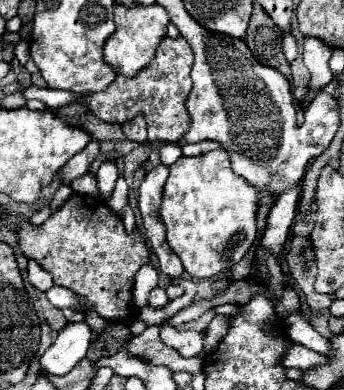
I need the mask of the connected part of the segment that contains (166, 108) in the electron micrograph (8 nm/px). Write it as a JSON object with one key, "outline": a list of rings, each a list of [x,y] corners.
{"outline":[[[183,37],[177,39],[163,39],[157,47],[157,55],[153,63],[149,63],[147,69],[139,71],[135,77],[119,75],[105,91],[85,95],[85,103],[89,105],[91,113],[99,117],[103,123],[127,123],[137,113],[141,113],[147,121],[149,129],[149,141],[165,141],[165,143],[177,143],[177,139],[183,139],[183,131],[189,127],[189,115],[187,115],[187,95],[193,87],[191,83],[191,65],[193,65],[193,51],[189,43]]]}

